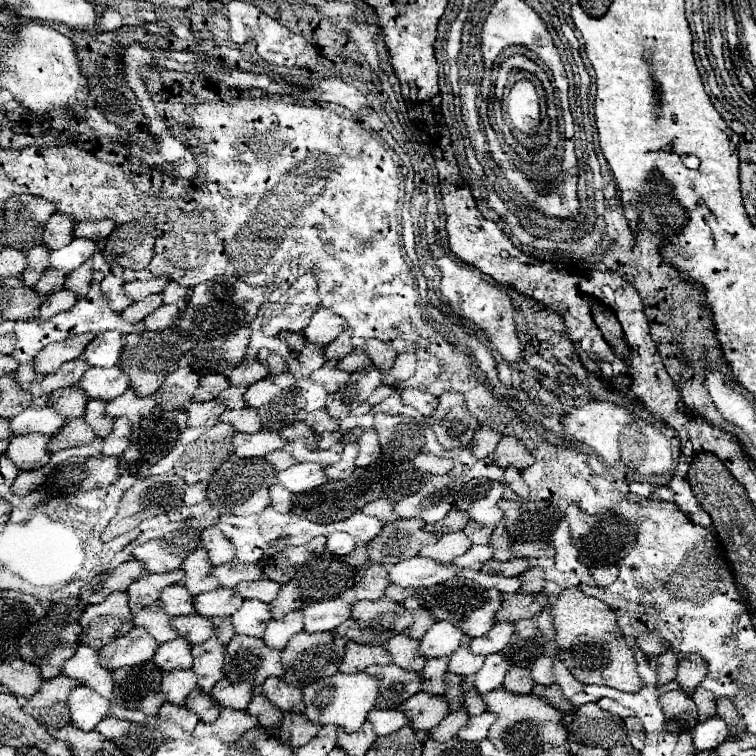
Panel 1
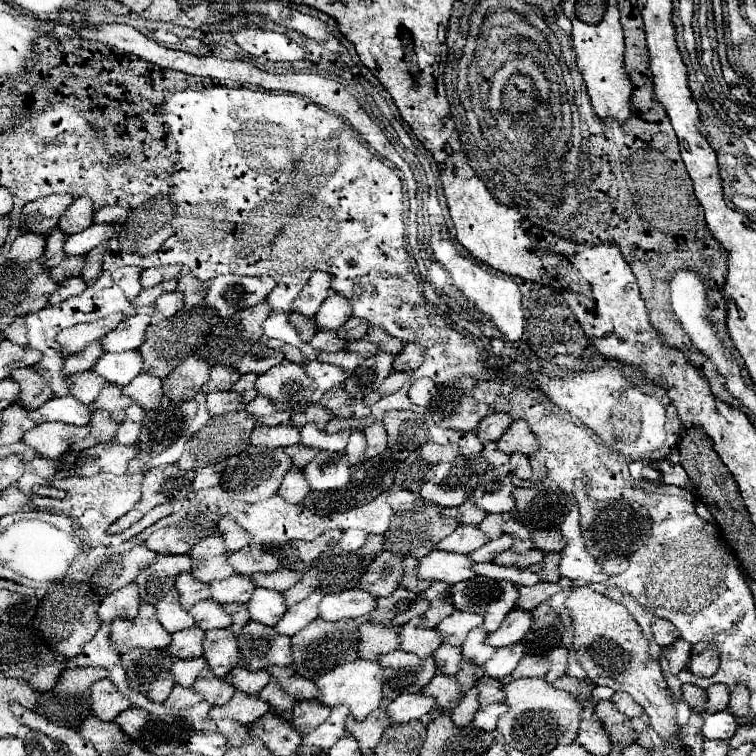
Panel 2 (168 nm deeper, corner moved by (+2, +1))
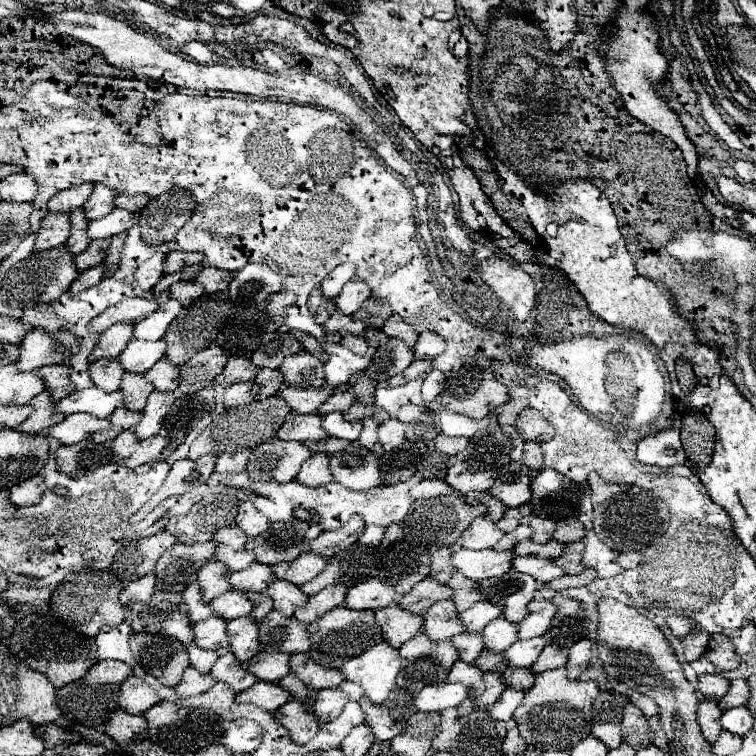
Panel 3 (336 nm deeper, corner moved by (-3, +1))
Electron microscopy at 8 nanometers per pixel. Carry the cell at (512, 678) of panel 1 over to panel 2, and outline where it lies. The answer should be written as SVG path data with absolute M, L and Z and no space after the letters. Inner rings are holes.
M526 655L518 667L514 669L514 673L510 675L512 679L520 679L520 677L544 677L548 673L550 665L546 661L546 657L538 657L538 655Z

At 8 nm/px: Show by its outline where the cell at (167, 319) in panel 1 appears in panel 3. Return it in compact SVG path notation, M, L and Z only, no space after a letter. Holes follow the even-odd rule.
M179 281L179 283L171 285L171 289L169 289L169 297L177 299L183 307L191 305L201 295L203 295L203 287L199 287L199 283L195 283L195 281Z

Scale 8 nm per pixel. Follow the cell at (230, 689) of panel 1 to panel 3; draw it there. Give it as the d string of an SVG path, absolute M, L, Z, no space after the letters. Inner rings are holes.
M257 653L247 661L247 671L253 673L257 679L267 681L267 683L277 683L289 673L287 667L289 655L279 655L279 653Z

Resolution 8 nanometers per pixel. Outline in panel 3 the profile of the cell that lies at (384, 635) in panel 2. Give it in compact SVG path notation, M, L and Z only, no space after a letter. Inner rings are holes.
M389 605L389 607L383 607L379 611L375 611L375 621L377 625L381 627L381 633L383 633L383 639L393 647L393 649L399 649L405 641L413 639L419 631L421 631L421 617L417 615L411 615L409 611L401 609L399 605Z

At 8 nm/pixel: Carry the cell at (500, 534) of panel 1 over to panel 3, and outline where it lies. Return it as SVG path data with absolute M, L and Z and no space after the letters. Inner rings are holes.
M527 517L527 519L523 519L523 523L527 523L527 525L533 527L531 541L535 541L535 543L547 543L547 541L551 541L551 535L555 531L555 523L553 521L539 519L539 517Z

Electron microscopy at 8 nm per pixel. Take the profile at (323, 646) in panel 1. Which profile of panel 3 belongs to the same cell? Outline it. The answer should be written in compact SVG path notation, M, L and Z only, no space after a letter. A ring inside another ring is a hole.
M345 607L331 609L321 619L311 623L307 627L307 631L311 635L309 657L315 663L319 663L321 667L329 667L329 669L339 669L347 659L361 655L363 651L367 651L369 647L373 647L375 643L379 643L383 639L381 631L375 623L373 611L351 611L351 609L345 609Z

